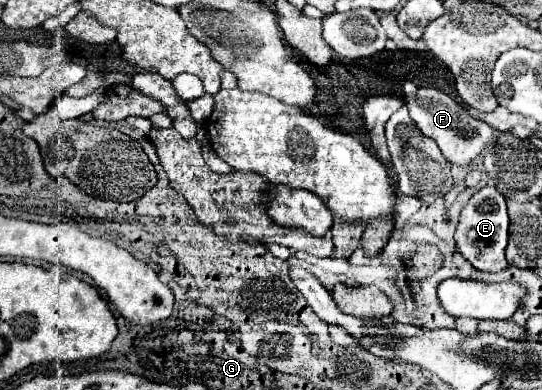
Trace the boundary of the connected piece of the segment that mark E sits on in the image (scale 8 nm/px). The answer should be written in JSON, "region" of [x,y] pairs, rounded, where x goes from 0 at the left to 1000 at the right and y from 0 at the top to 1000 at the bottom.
{"region":[[[891,477],[880,487],[865,518],[851,538],[851,559],[839,595],[839,621],[851,646],[851,656],[869,672],[887,697],[921,697],[939,682],[932,662],[932,631],[935,631],[935,528],[928,497],[913,477]]]}

